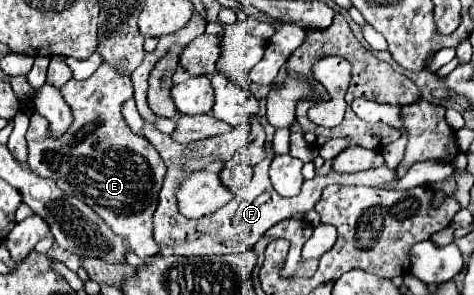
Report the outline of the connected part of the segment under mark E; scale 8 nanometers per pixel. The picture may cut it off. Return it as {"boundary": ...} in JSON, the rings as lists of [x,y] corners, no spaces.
{"boundary":[[[101,63],[89,79],[69,79],[60,91],[73,111],[73,125],[59,141],[47,137],[47,145],[31,145],[29,167],[95,209],[113,233],[123,237],[141,259],[159,253],[153,239],[153,213],[167,167],[155,147],[145,137],[131,133],[125,123],[121,111],[123,103],[133,97],[131,79]]]}

